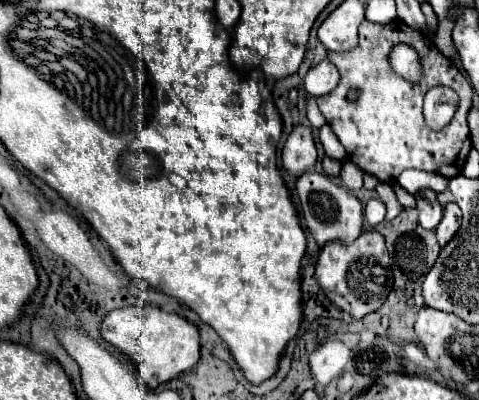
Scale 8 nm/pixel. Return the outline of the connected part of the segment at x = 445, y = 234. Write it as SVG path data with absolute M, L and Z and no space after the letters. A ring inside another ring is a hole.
M448 204L444 208L444 218L442 218L442 222L440 222L438 230L436 230L436 238L438 238L438 244L440 246L446 246L452 240L452 236L460 228L460 222L462 222L460 208L456 204Z

